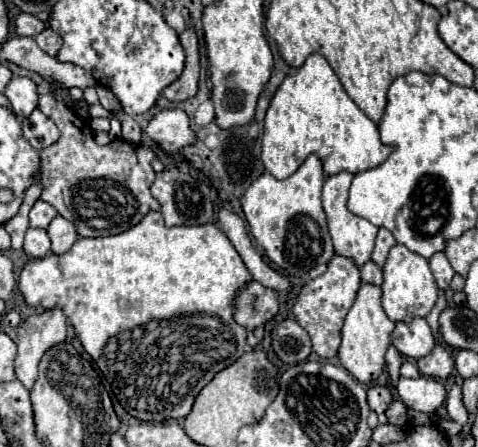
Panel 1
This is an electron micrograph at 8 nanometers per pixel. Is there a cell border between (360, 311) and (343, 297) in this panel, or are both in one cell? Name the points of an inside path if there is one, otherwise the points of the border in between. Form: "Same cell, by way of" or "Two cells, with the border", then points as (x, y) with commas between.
Two cells, with the border (336, 358), (341, 345), (341, 332), (345, 323), (345, 316), (347, 316), (347, 312), (355, 303), (357, 292), (362, 284)

